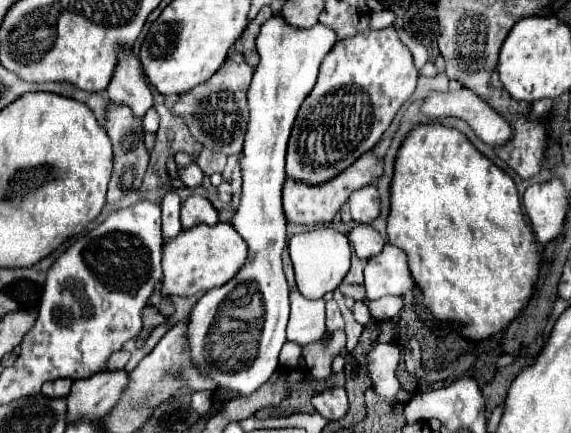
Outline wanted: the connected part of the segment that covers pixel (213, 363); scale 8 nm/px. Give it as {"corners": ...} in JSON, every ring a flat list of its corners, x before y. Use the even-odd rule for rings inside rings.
{"corners":[[272,16,270,20,266,20,256,38,260,62,254,70,254,78,248,88,250,112,248,112,248,126,244,136,242,160,240,160,242,198,236,212,230,218,230,224,238,230,238,234,248,244,246,266,242,266,242,270,238,270,238,276,226,282,226,286,208,290,192,308,190,324,188,324,190,352,192,352,192,358,198,362,200,370,210,378,214,378,218,386,240,394,252,394,270,378,270,362,278,362,278,344,286,342,286,322,290,312,290,300,288,300,286,276,282,270,282,248,286,244,286,216,282,210,282,182,286,180,284,158,286,158,286,146,288,146,290,130,298,114,298,108,314,88,320,62,332,50,334,44,336,44,336,34,329,27,318,23,309,29,292,28,286,22,282,22,282,16]]}

